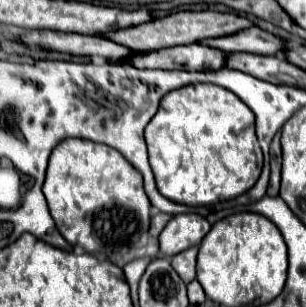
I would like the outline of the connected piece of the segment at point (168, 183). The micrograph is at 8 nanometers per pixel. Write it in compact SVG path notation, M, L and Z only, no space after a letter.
M188 84L168 92L146 126L146 144L158 192L186 206L232 200L248 192L262 172L252 110L216 84Z

